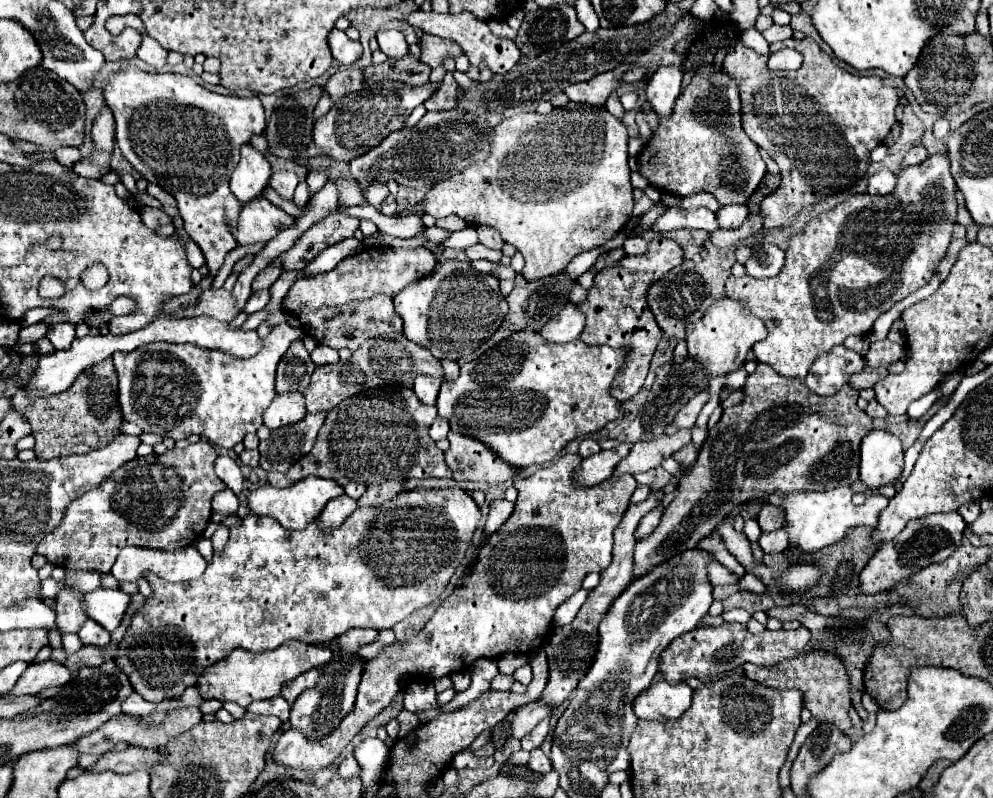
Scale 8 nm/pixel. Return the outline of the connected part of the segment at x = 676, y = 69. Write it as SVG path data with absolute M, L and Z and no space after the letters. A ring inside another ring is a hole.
M660 66L646 86L646 98L650 100L656 114L668 116L674 108L674 100L680 94L684 78L682 66Z

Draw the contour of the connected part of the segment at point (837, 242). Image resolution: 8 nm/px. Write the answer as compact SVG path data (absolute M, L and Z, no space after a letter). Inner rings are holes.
M940 154L930 156L922 164L898 172L898 184L892 194L854 194L836 204L834 210L808 220L800 234L790 236L784 268L774 278L756 280L752 276L730 276L726 280L726 296L744 300L768 328L768 338L756 342L752 348L758 362L770 364L780 376L806 378L816 356L828 352L836 344L844 344L844 340L852 334L866 336L884 312L928 284L952 240L954 222L950 222L948 212L956 212L954 192L956 182L950 174L948 158ZM928 190L948 190L948 196L940 194L932 198ZM932 204L938 204L936 212L930 208Z

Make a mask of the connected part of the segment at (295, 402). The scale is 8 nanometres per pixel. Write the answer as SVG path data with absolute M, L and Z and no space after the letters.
M284 392L278 394L272 404L264 412L264 426L270 430L276 430L286 424L294 424L300 420L300 416L306 414L304 398L300 392Z

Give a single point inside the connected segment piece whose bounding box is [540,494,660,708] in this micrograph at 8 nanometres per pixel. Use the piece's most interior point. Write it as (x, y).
(571, 649)

